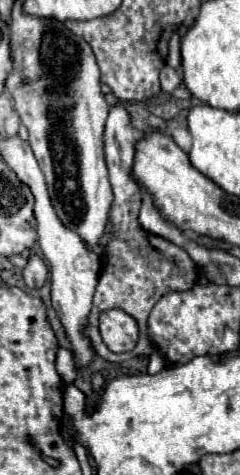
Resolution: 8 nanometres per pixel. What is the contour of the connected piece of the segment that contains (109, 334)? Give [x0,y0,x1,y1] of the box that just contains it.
[99,309,140,353]

